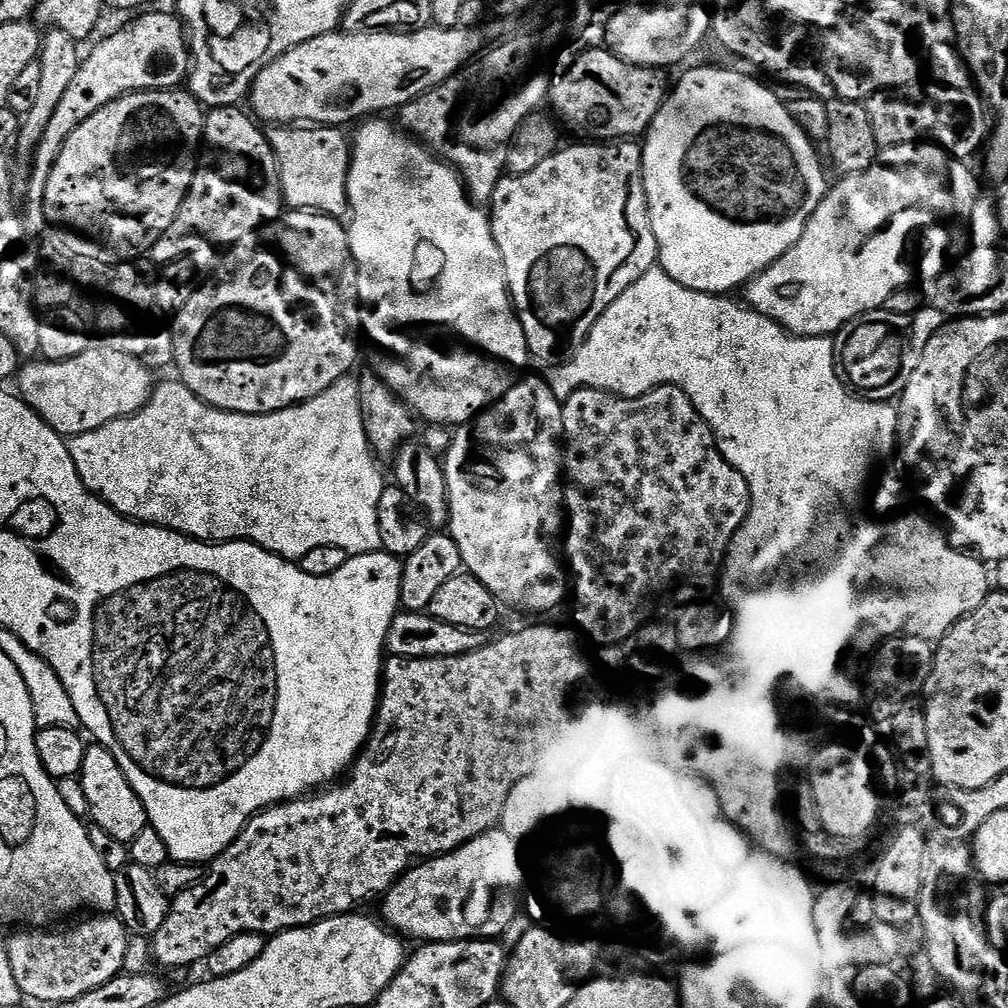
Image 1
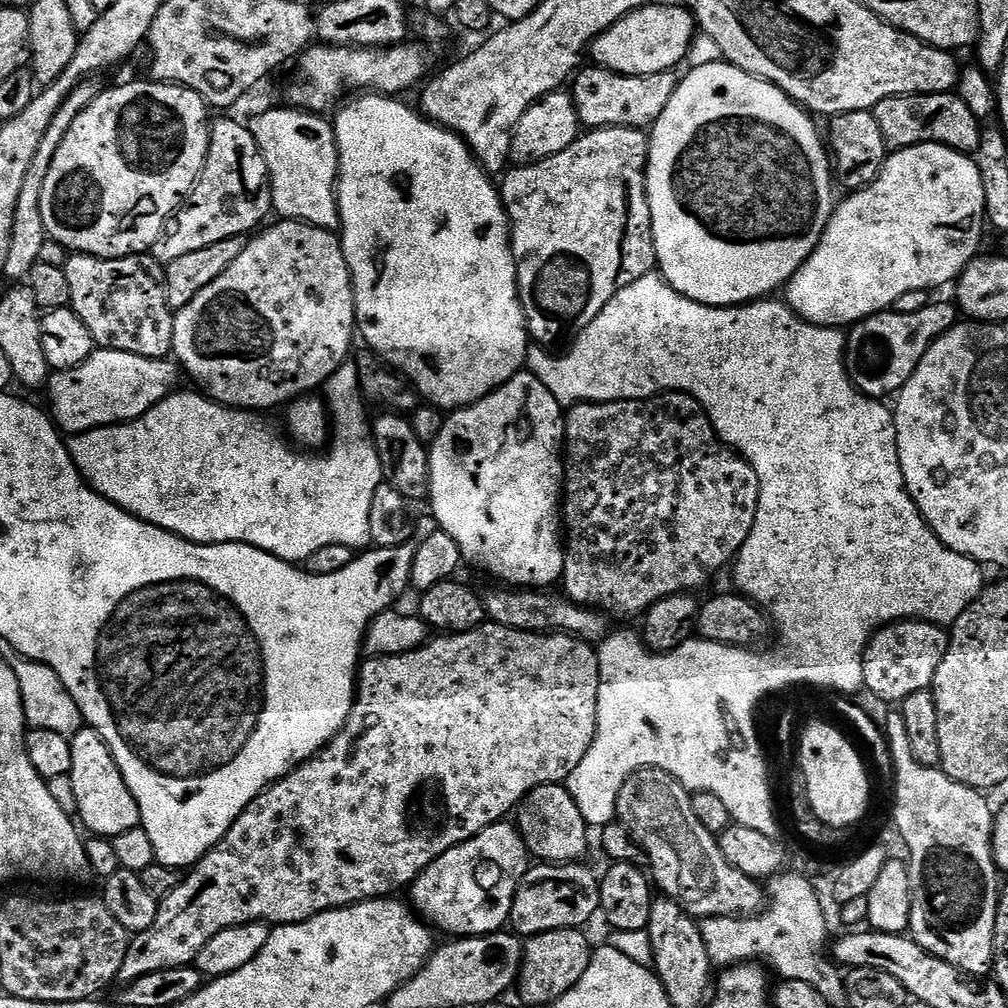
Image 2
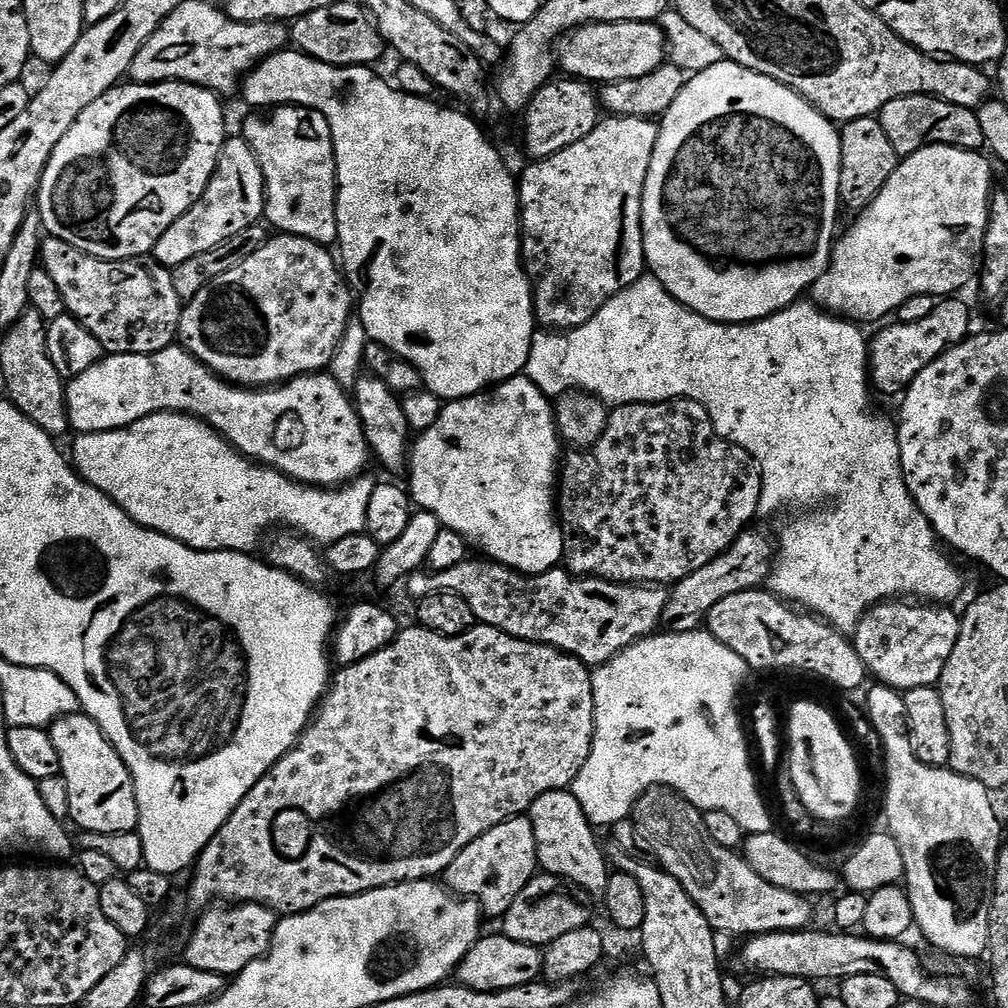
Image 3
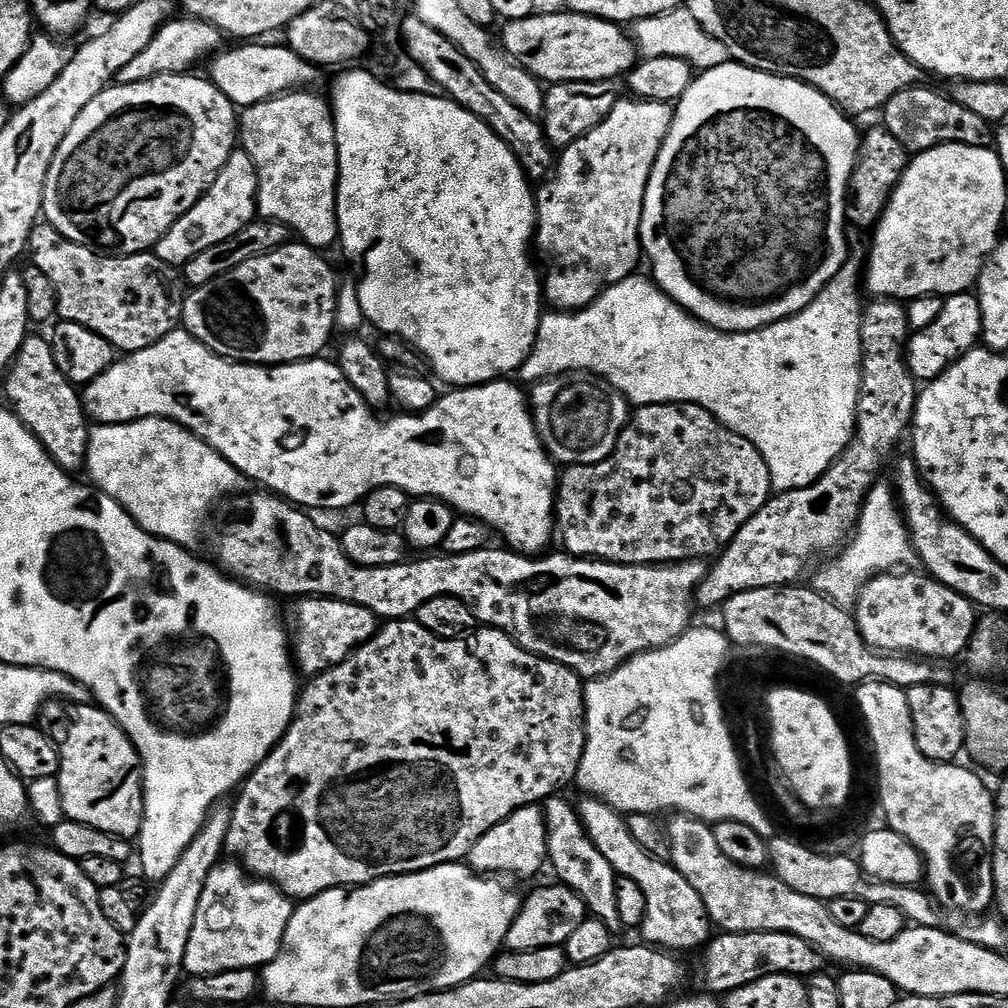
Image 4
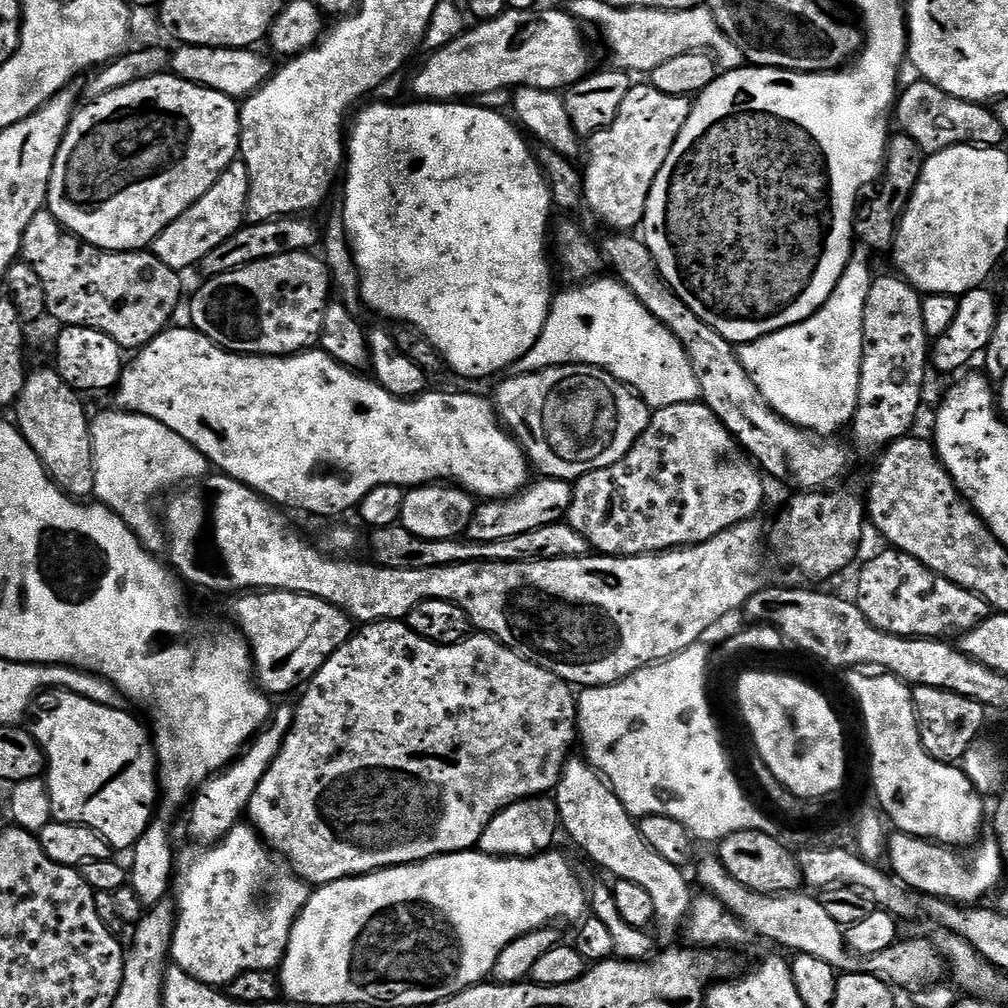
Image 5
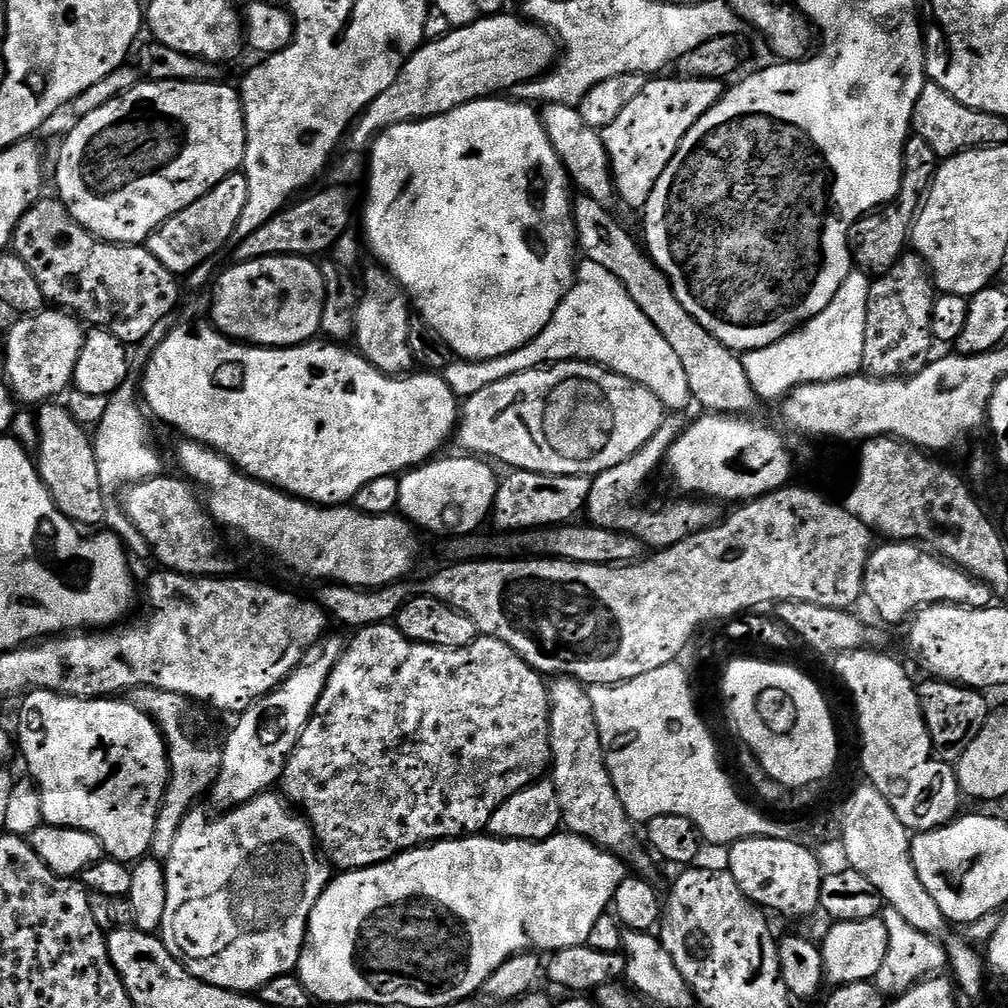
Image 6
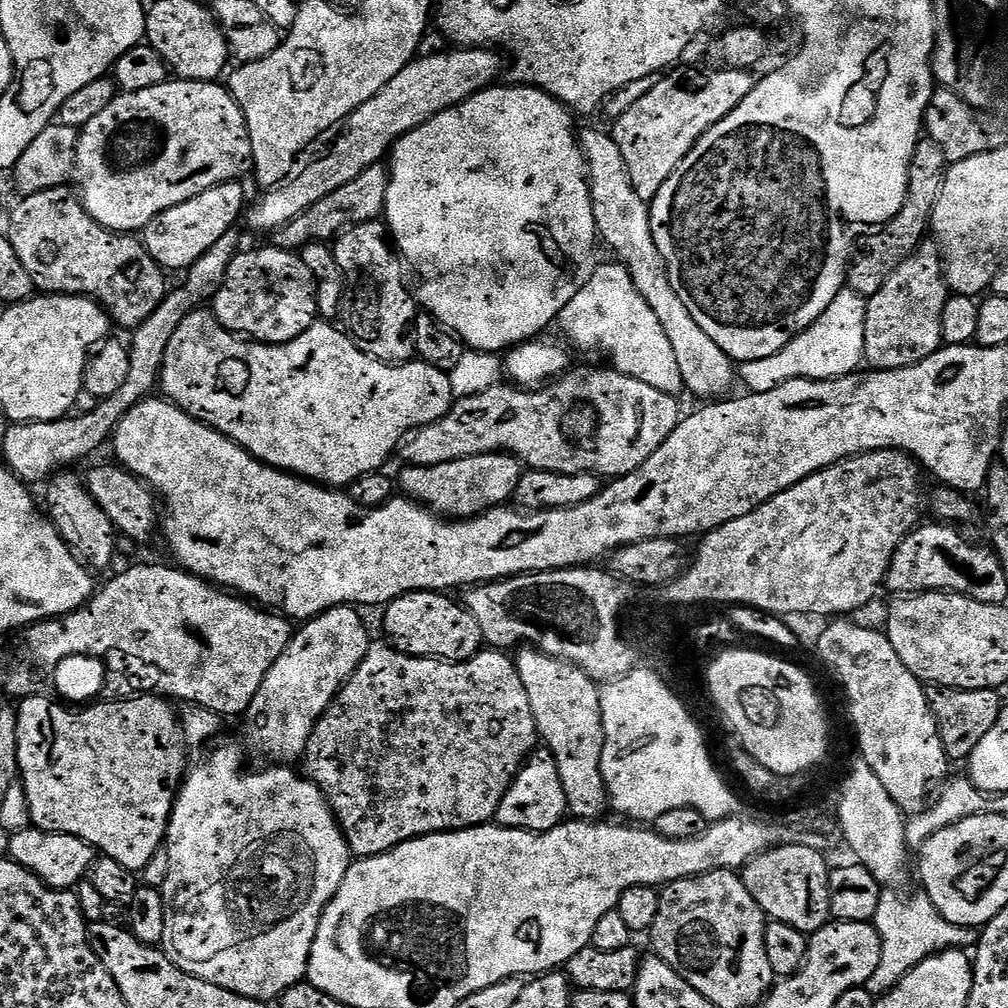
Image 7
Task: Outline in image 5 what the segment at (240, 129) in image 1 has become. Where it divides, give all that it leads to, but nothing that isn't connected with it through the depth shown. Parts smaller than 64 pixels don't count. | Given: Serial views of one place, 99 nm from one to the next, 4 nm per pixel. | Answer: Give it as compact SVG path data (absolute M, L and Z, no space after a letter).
M237 158L232 164L216 179L214 186L186 210L158 238L152 241L150 251L153 256L158 257L166 266L170 266L176 272L187 273L187 268L199 265L226 238L230 238L245 223L248 210L248 171L243 160Z

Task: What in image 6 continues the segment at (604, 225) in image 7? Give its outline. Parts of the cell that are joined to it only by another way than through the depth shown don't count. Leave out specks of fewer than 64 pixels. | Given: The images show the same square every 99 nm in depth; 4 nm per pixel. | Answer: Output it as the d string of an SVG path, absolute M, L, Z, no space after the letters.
M546 104L542 108L542 119L546 126L546 134L558 154L558 158L564 163L564 169L568 172L569 181L577 189L580 187L581 193L602 204L608 204L611 196L617 195L616 181L612 178L612 163L600 137L600 132L590 127L586 118L582 118L579 107Z

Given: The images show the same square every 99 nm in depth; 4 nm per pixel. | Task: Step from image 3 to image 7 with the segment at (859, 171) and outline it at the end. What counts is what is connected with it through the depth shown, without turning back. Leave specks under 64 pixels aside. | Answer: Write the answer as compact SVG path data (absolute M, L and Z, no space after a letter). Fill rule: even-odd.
M925 135L916 144L914 158L910 162L910 174L908 175L908 193L904 199L902 210L893 220L887 220L885 224L849 224L846 232L850 237L850 247L847 249L848 278L847 287L853 288L859 296L865 298L878 294L882 286L906 262L906 258L911 252L915 252L919 244L925 243L930 232L934 206L942 194L944 179L948 173L950 161L934 142L934 138ZM925 235L925 236L924 236Z

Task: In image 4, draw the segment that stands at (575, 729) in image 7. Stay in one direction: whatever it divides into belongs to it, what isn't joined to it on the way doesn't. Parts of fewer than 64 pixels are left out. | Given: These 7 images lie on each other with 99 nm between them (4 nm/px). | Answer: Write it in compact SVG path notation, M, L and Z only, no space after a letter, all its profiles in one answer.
M584 798L578 804L578 815L590 842L598 846L602 858L610 862L616 875L630 878L630 882L635 882L642 894L646 894L643 943L663 948L673 954L685 954L684 952L692 952L695 948L703 949L710 939L710 921L702 898L698 898L698 890L694 890L694 886L686 882L686 878L671 862L646 854L646 850L642 850L638 842L634 842L627 819L606 802Z

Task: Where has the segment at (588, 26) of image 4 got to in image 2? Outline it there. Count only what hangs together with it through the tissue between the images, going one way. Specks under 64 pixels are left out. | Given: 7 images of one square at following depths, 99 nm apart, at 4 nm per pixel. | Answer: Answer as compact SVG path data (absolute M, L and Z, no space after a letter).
M650 2L645 8L634 10L626 14L626 18L614 22L610 30L606 30L592 41L590 45L591 63L602 68L609 68L612 72L621 72L623 76L645 76L659 72L671 72L677 67L675 64L683 65L688 58L688 47L692 45L692 37L697 35L698 25L687 8L679 3L676 4Z

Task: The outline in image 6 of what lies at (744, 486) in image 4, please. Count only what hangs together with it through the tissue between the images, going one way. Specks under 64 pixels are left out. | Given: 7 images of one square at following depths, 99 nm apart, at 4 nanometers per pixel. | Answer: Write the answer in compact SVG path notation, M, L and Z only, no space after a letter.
M672 414L664 419L662 426L658 426L658 434L634 454L618 466L610 470L600 472L592 477L592 485L588 491L586 516L591 523L598 528L609 528L615 532L625 532L634 538L638 538L649 549L659 550L669 548L694 533L712 528L721 519L715 503L704 498L680 498L684 500L668 500L657 508L643 508L636 499L644 492L644 483L655 474L665 463L668 451L672 449L672 443L677 440L682 431L679 415Z

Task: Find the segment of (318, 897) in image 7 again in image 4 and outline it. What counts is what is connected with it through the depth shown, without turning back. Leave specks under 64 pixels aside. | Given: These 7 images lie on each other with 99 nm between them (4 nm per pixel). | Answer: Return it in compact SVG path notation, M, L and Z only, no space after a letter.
M221 863L206 878L198 914L194 914L194 930L186 942L183 971L188 976L205 976L222 970L263 969L280 953L293 911L292 897L270 881L257 880L239 863Z

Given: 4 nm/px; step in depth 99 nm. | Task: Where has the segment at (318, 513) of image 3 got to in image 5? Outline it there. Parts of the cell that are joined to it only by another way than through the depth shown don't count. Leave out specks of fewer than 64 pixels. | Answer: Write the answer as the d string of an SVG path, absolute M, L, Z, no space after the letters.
M115 411L93 415L90 420L94 496L105 508L118 514L122 522L126 522L147 552L160 554L166 548L166 533L157 509L156 512L152 509L152 503L156 496L163 497L169 490L207 477L210 465L193 444L182 438L182 434L174 434L174 430L162 426L162 422L149 416L137 416L135 412Z

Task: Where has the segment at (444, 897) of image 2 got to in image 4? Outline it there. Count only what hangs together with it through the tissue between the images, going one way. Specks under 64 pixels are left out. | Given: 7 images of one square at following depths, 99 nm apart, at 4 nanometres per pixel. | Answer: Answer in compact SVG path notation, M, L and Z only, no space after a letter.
M539 807L520 808L510 818L498 822L468 853L466 863L477 874L500 874L513 872L516 876L536 876L548 859L548 831L544 825L544 814Z

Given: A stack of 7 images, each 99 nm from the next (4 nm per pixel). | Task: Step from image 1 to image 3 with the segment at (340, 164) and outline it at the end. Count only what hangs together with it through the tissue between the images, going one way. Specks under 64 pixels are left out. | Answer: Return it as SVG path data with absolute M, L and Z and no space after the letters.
M280 106L271 114L252 114L242 135L250 150L254 150L258 166L262 166L263 219L273 229L276 227L277 233L310 238L310 242L325 246L335 245L338 241L336 147L332 145L328 119L313 108Z

